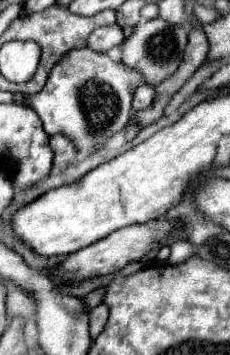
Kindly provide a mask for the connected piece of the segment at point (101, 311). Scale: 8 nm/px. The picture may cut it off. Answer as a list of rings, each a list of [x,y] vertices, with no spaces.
[[[101,303],[101,305],[97,305],[93,311],[91,311],[91,337],[95,339],[101,331],[103,331],[103,327],[105,327],[105,323],[107,323],[107,317],[109,317],[109,307],[105,307],[105,303]]]

